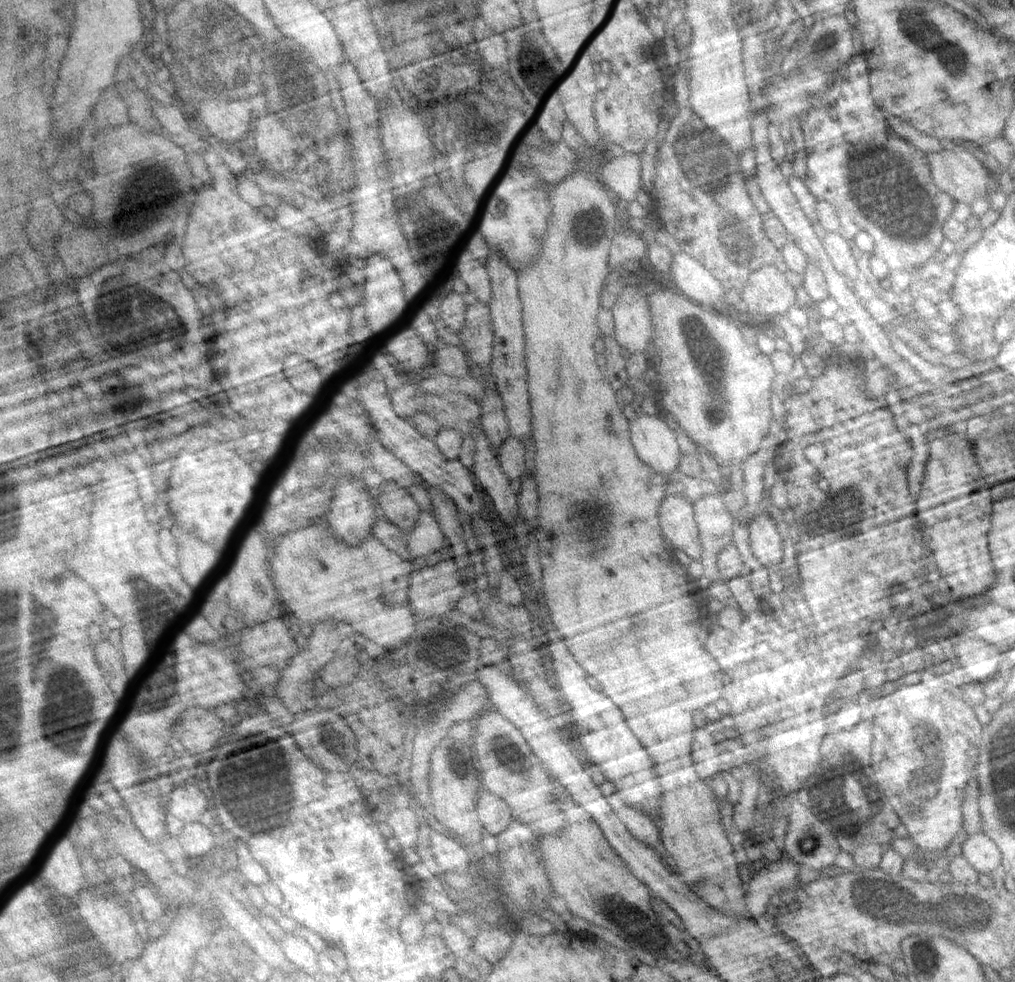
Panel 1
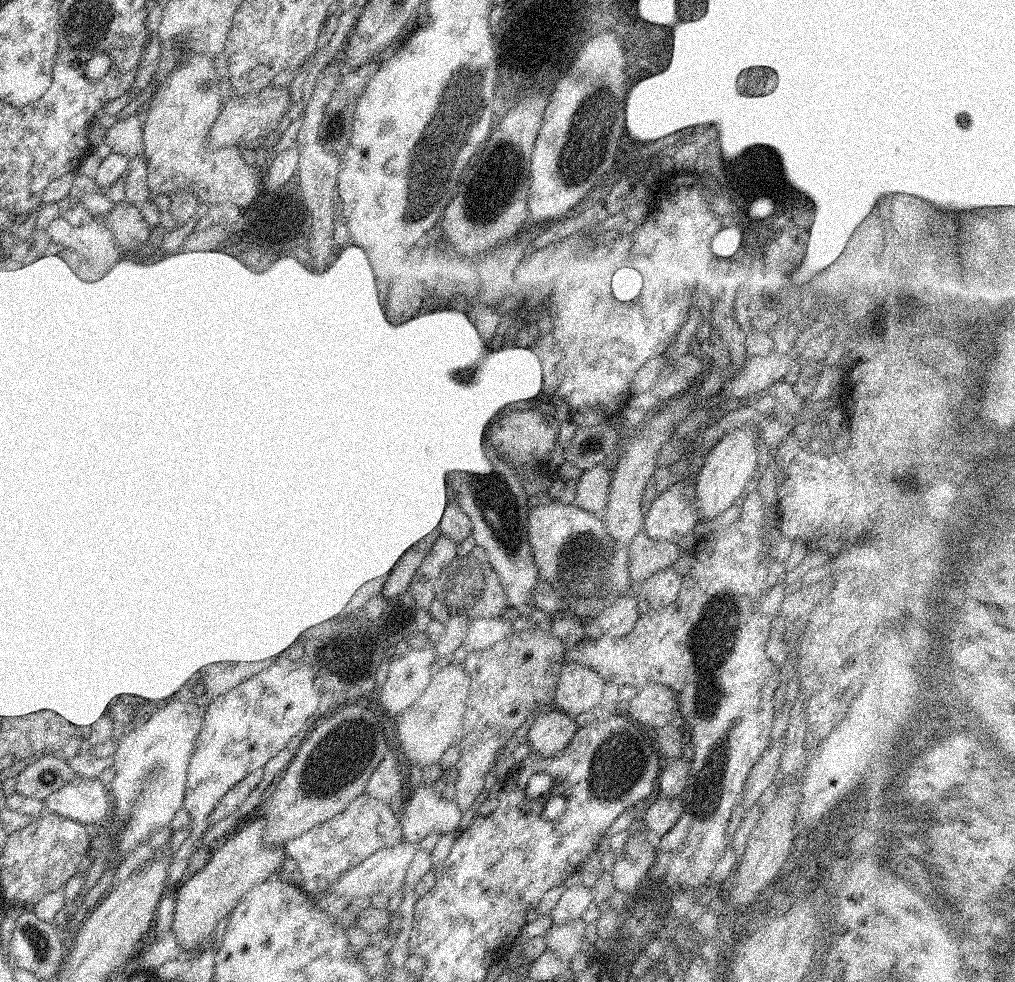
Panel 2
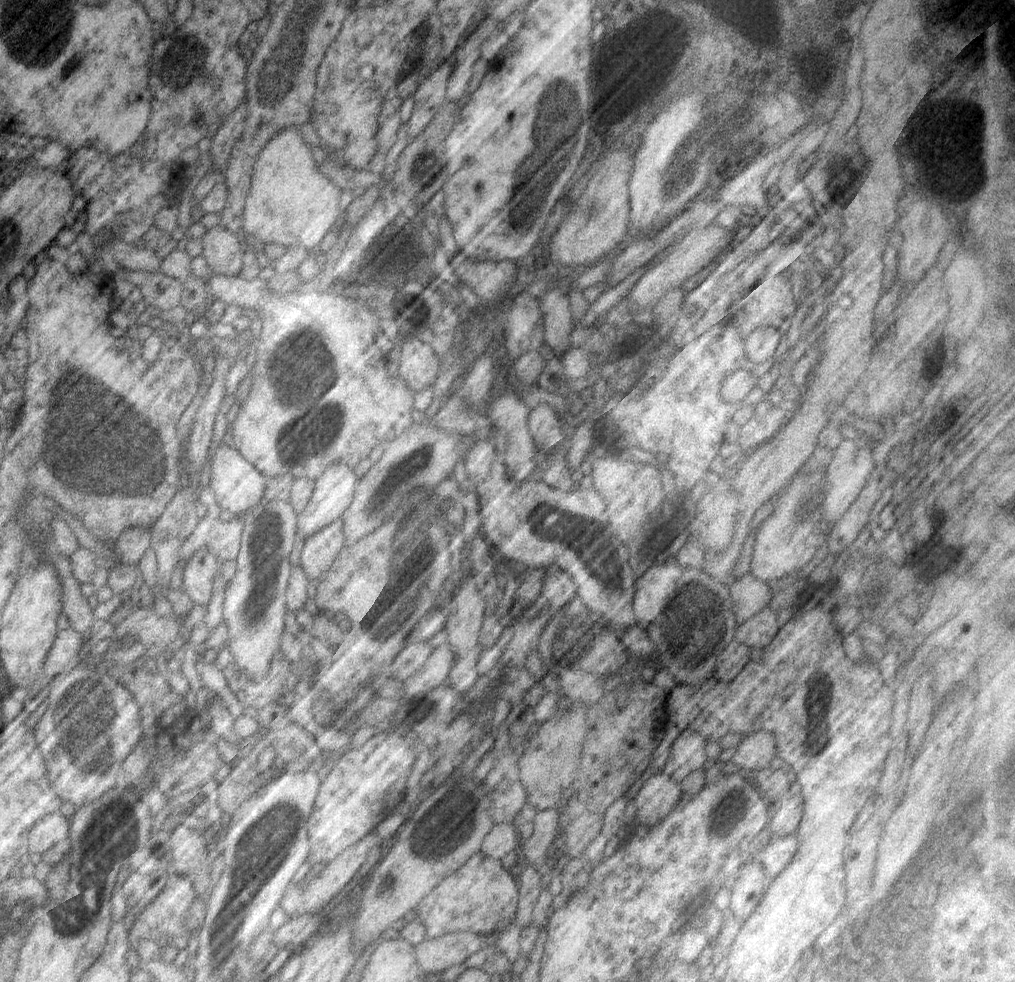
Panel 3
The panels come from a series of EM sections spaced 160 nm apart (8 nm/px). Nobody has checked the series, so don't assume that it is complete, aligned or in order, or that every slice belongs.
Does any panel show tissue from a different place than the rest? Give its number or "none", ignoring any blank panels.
none

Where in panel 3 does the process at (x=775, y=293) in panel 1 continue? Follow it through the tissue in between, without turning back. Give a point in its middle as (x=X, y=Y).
(x=222, y=251)

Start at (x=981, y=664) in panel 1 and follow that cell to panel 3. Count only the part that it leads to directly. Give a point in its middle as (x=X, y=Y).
(x=64, y=656)

